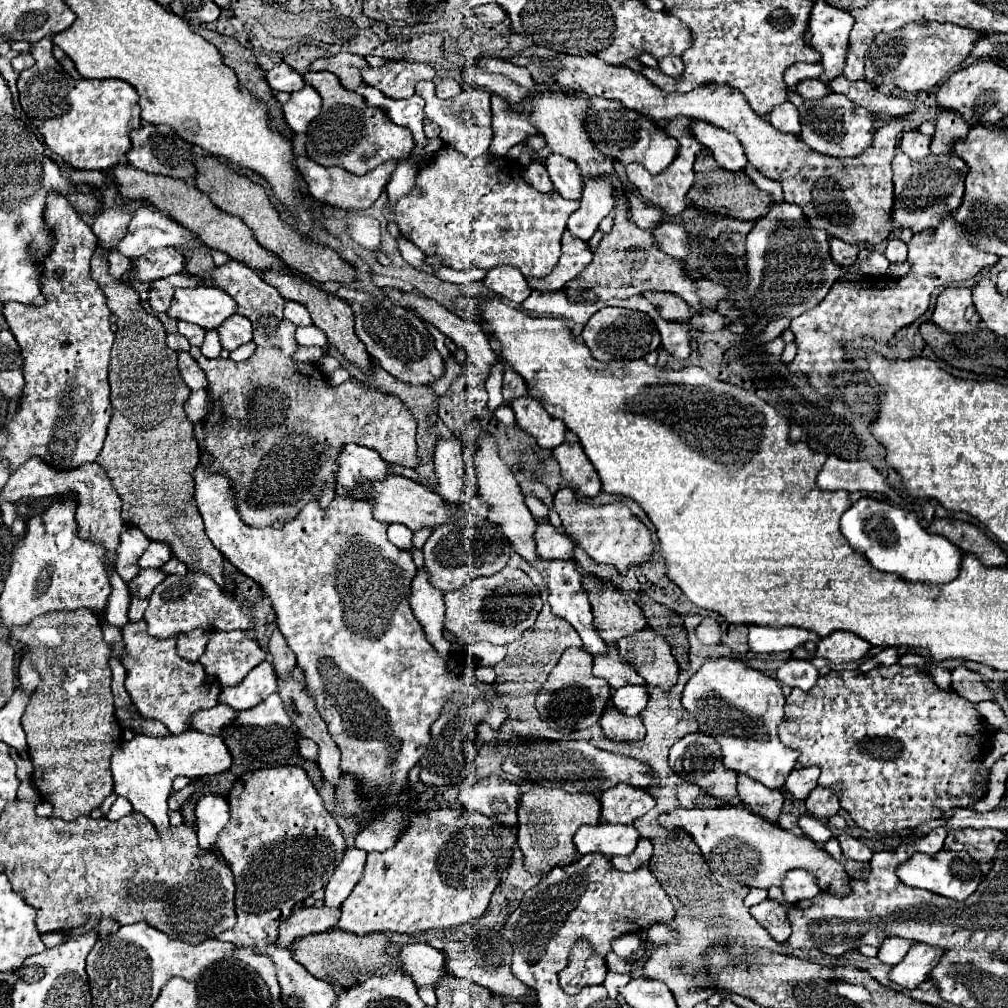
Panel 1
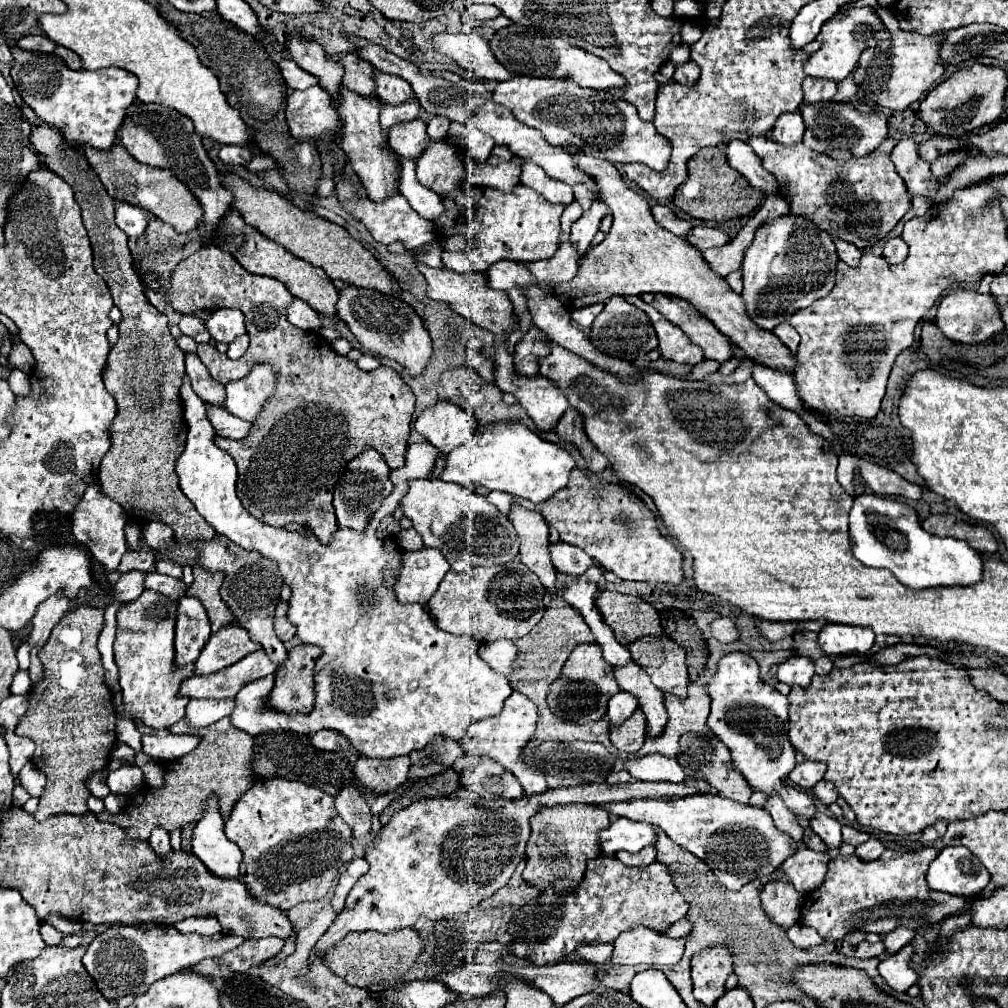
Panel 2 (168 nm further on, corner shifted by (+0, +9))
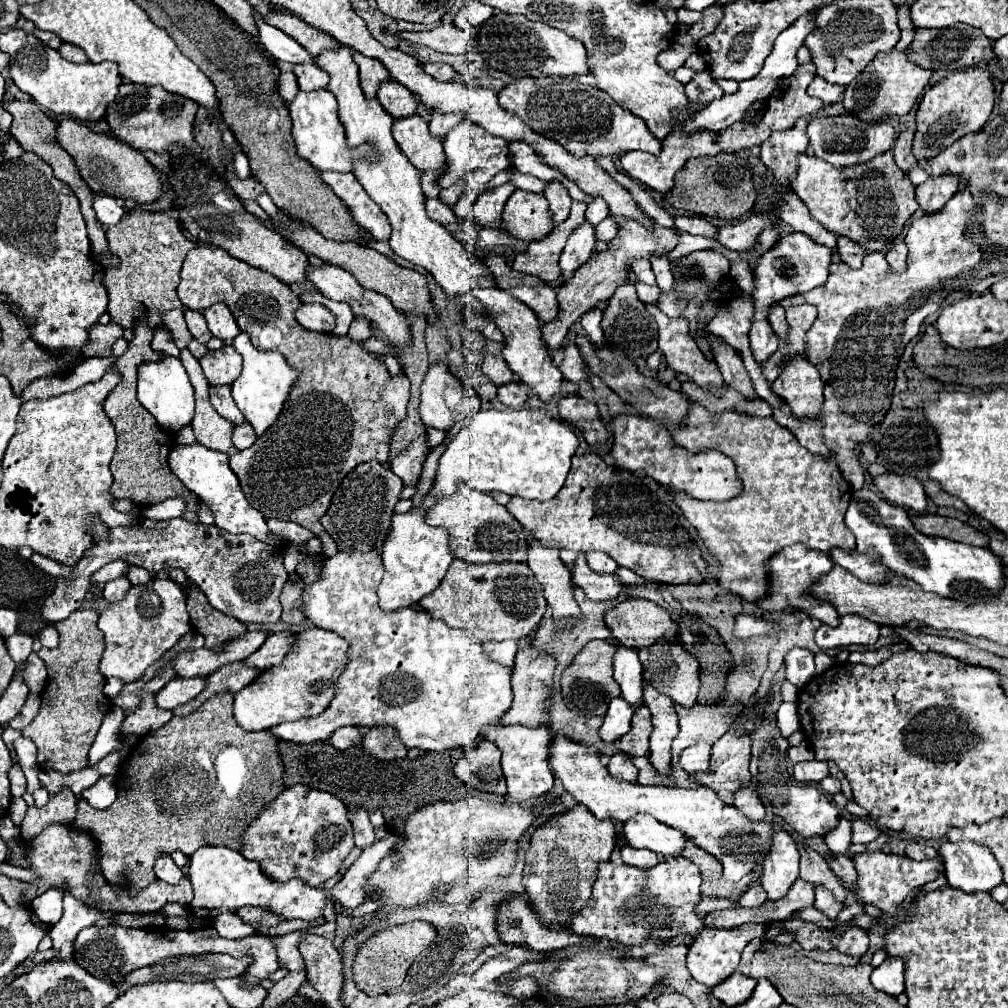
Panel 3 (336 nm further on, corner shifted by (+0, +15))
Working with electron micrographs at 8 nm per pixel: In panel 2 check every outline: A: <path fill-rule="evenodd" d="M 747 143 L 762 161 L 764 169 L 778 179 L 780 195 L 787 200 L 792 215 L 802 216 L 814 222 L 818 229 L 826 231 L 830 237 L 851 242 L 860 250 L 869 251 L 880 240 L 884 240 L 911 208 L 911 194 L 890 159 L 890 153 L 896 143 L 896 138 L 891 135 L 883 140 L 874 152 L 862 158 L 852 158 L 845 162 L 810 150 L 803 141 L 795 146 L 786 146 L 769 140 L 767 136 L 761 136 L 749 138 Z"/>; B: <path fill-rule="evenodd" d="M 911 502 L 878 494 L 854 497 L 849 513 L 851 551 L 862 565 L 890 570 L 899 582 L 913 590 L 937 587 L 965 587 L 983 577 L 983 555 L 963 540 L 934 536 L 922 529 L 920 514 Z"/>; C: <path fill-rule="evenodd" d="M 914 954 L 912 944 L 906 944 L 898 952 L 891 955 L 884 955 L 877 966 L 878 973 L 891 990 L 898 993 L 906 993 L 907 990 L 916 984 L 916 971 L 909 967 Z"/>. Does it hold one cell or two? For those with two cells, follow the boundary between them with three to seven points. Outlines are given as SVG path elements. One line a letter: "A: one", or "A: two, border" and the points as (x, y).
A: one
B: one
C: one

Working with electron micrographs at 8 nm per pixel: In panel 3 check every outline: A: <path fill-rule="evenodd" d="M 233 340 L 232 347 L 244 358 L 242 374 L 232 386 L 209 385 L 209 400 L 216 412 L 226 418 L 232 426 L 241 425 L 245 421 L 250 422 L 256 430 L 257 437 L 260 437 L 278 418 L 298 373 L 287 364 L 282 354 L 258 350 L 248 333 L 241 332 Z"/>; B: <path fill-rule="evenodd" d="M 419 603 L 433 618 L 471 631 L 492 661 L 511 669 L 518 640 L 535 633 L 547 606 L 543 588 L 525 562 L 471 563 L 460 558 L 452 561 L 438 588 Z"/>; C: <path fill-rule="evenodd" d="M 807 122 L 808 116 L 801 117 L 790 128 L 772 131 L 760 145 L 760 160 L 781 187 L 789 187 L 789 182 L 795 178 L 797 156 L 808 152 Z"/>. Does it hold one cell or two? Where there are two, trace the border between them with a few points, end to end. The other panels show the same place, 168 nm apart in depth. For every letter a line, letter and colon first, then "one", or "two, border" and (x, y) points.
A: two, border (231, 386), (230, 393), (233, 402), (245, 420)
B: two, border (517, 641), (511, 638), (506, 640), (486, 640), (481, 643)
C: one

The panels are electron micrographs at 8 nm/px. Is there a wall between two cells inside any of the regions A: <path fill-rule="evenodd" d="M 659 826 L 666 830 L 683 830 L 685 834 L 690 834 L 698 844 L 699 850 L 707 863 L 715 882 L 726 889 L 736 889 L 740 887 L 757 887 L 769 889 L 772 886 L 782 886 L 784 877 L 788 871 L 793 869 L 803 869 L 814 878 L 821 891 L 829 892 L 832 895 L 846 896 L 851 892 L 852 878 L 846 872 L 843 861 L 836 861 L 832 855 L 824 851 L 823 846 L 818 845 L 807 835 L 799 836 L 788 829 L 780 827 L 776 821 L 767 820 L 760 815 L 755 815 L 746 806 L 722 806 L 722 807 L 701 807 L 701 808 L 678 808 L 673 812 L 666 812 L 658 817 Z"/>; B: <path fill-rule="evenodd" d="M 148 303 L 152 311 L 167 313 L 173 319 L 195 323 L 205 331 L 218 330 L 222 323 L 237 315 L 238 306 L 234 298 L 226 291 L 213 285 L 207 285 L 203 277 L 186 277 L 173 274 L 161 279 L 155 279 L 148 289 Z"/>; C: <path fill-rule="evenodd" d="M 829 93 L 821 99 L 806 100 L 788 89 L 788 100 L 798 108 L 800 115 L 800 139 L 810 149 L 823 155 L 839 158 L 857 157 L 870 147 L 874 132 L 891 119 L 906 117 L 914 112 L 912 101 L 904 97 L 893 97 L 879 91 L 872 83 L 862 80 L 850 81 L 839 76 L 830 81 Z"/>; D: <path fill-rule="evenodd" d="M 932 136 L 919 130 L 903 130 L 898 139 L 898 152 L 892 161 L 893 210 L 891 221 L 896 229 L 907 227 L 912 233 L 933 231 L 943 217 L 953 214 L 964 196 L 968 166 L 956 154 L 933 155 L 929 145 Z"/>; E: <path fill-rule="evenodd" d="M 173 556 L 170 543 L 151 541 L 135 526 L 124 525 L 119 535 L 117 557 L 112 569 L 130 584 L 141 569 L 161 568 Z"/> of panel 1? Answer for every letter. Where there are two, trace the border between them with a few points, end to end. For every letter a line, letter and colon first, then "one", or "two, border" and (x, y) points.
A: one
B: two, border (194, 277), (193, 285), (177, 287), (173, 291), (167, 311)
C: two, border (829, 92), (843, 93), (853, 102), (867, 108), (872, 113), (873, 132)
D: two, border (898, 151), (903, 151), (914, 160), (923, 158), (930, 153)
E: two, border (151, 541), (137, 559), (137, 564), (141, 568)

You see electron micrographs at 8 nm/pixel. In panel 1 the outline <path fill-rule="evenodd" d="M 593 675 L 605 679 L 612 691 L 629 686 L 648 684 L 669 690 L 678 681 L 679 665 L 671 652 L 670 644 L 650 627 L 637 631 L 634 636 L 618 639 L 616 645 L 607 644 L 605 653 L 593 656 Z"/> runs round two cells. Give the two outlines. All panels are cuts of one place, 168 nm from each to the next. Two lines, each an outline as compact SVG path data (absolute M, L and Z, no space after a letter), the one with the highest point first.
M650 627L637 631L634 636L618 639L616 646L622 658L646 680L646 684L669 690L677 683L679 665L670 644Z
M607 644L605 653L593 656L592 671L596 677L605 679L612 691L629 685L646 684L646 680L622 658L616 645Z

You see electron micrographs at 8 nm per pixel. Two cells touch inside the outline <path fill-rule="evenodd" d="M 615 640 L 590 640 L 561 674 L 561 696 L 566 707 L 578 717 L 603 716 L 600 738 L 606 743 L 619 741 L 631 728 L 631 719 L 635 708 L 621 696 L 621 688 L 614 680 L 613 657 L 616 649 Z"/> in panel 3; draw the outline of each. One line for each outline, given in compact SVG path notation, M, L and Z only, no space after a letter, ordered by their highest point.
M590 640L561 674L561 696L566 707L578 717L603 716L613 698L621 695L621 688L614 680L613 657L616 649L615 640Z
M623 696L613 698L603 717L603 724L599 730L600 738L606 743L618 742L621 736L629 732L634 712L634 706L627 703Z

